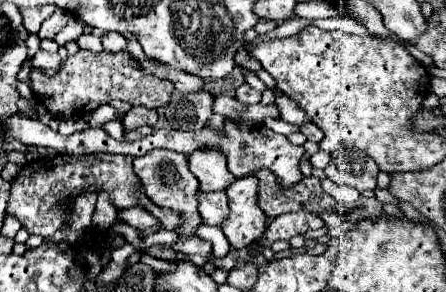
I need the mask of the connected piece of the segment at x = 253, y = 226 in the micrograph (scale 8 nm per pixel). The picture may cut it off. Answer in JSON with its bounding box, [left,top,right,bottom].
[220,175,266,249]

